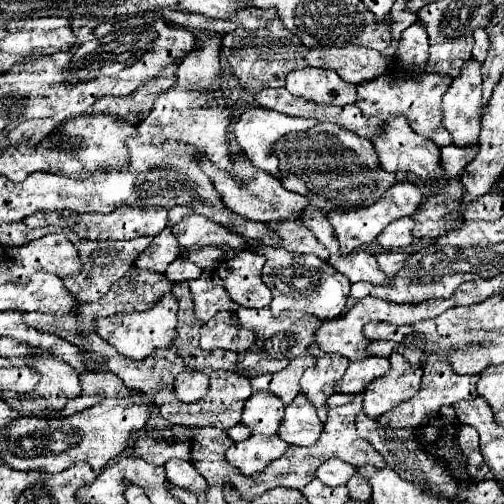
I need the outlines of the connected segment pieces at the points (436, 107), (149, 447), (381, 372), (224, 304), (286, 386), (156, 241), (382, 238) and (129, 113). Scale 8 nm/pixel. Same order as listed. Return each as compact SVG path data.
M381 74L369 82L363 82L357 86L357 100L355 104L361 108L361 112L365 116L379 116L379 118L387 118L387 116L397 116L403 114L407 116L411 128L435 142L437 146L451 146L451 134L443 128L441 122L441 96L443 92L449 88L453 78L443 76L443 74L423 74L423 76L391 76L391 74Z
M151 436L135 438L135 454L149 464L163 466L171 458L189 460L189 444L167 444L167 440L155 440Z
M365 358L365 360L351 362L341 382L337 382L335 392L341 392L341 394L363 392L363 388L371 380L375 380L375 376L385 376L387 368L389 368L389 362L379 358Z
M203 268L201 276L197 280L187 280L187 284L193 296L193 314L199 324L211 320L219 310L235 312L239 308L239 304L229 300L223 288L223 280L215 268Z
M299 356L291 360L281 372L275 374L263 374L257 378L251 378L251 390L261 392L269 390L275 396L283 400L283 404L289 404L295 394L299 394L299 378L303 376L303 370L315 364L313 356Z
M165 228L161 234L157 234L149 246L149 252L145 250L141 258L137 258L135 266L155 270L155 272L165 272L165 268L179 258L180 244L177 244L171 228Z
M401 218L391 222L377 238L377 242L385 248L385 250L393 250L393 248L401 248L409 244L409 218Z
M171 64L169 68L163 68L159 76L147 80L143 86L127 96L101 96L93 104L93 114L117 114L131 124L139 124L139 120L145 120L155 98L175 86L175 82L177 64Z

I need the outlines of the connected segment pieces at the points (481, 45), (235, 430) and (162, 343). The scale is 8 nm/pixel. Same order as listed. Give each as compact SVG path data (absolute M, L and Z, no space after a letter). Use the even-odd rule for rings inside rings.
M478 28L473 34L475 44L473 47L473 58L479 60L479 64L483 64L485 56L487 56L487 46L489 46L489 38L484 28Z
M235 424L233 428L227 430L227 434L229 434L229 438L233 442L243 442L243 440L247 440L251 436L251 428L245 426L245 424Z
M167 294L159 304L145 312L133 312L133 314L115 314L107 318L97 320L97 330L103 340L107 340L119 354L141 360L149 356L157 348L165 348L175 340L175 326L177 326L177 300Z

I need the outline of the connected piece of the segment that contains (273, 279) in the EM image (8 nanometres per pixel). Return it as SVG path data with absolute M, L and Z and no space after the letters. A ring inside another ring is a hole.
M265 248L263 256L267 258L263 266L263 282L273 292L273 316L279 316L279 312L283 310L299 310L309 312L319 320L333 320L345 312L351 282L347 280L347 276L339 274L331 264L311 254L299 256L277 248Z

